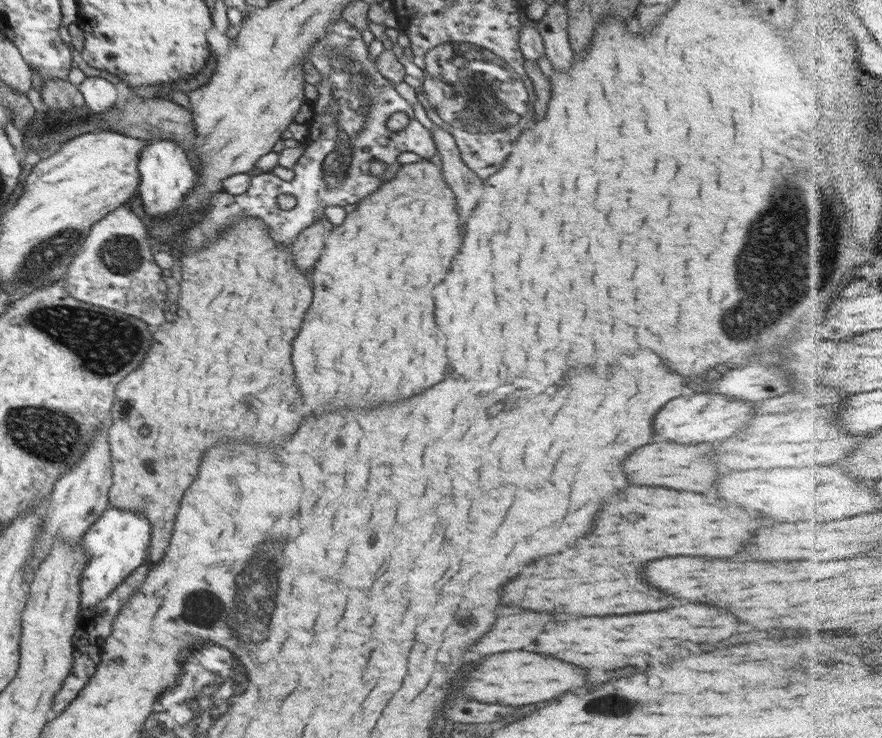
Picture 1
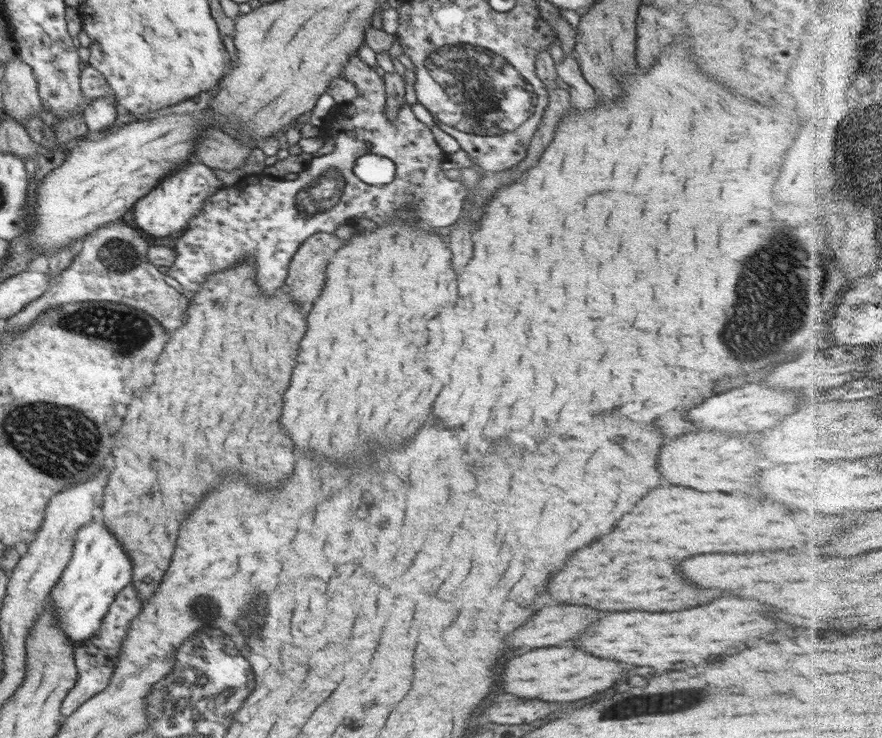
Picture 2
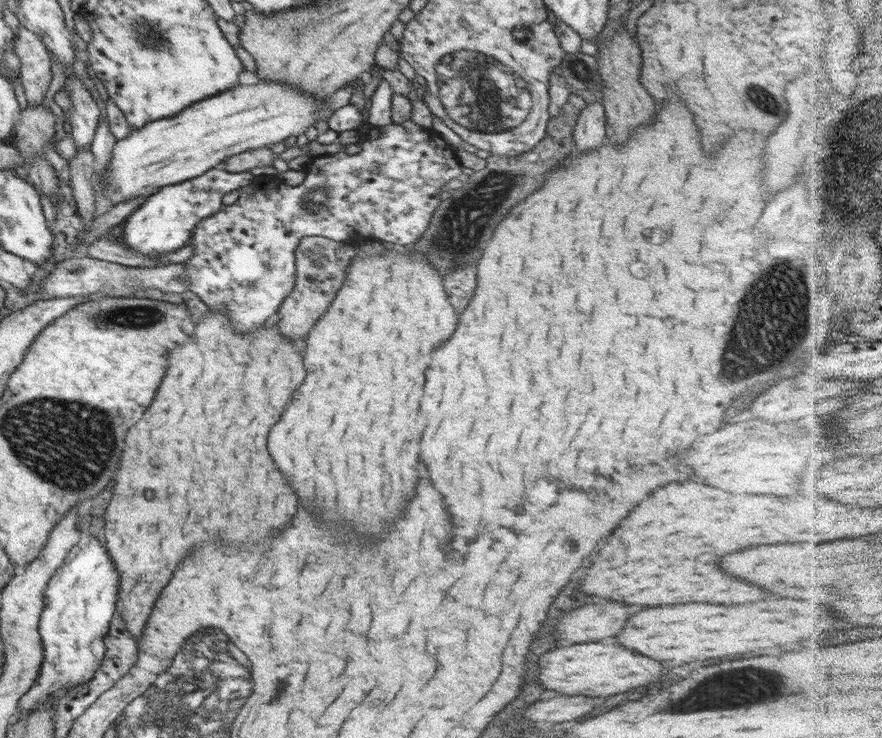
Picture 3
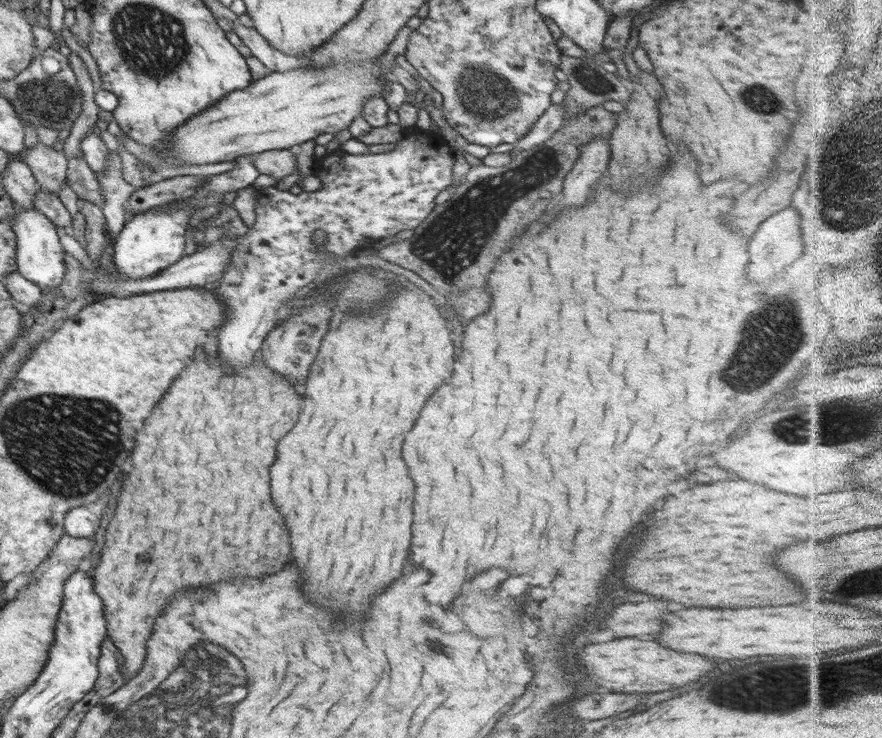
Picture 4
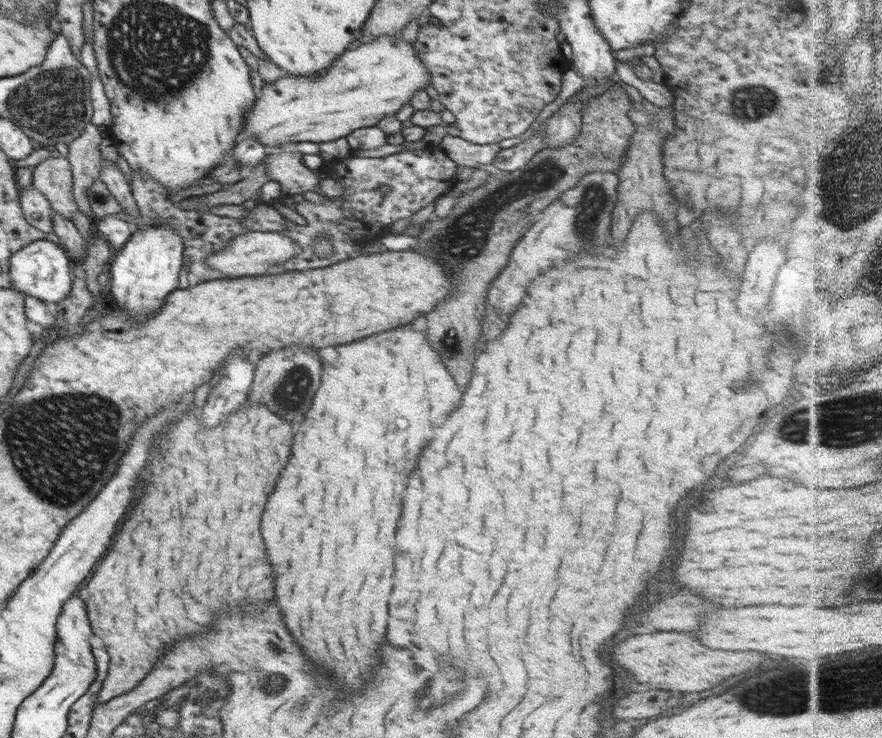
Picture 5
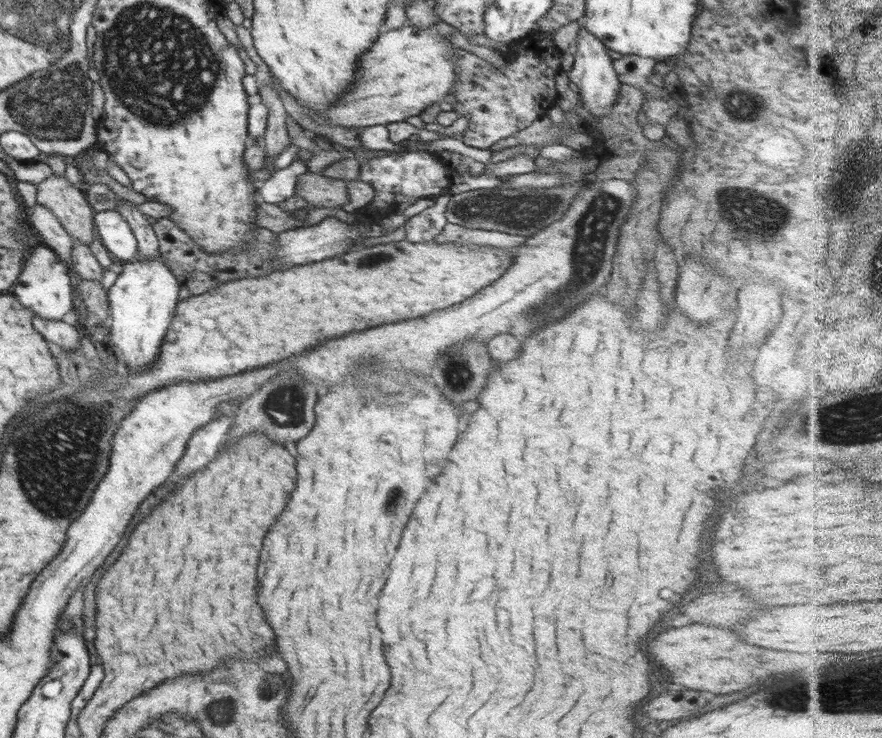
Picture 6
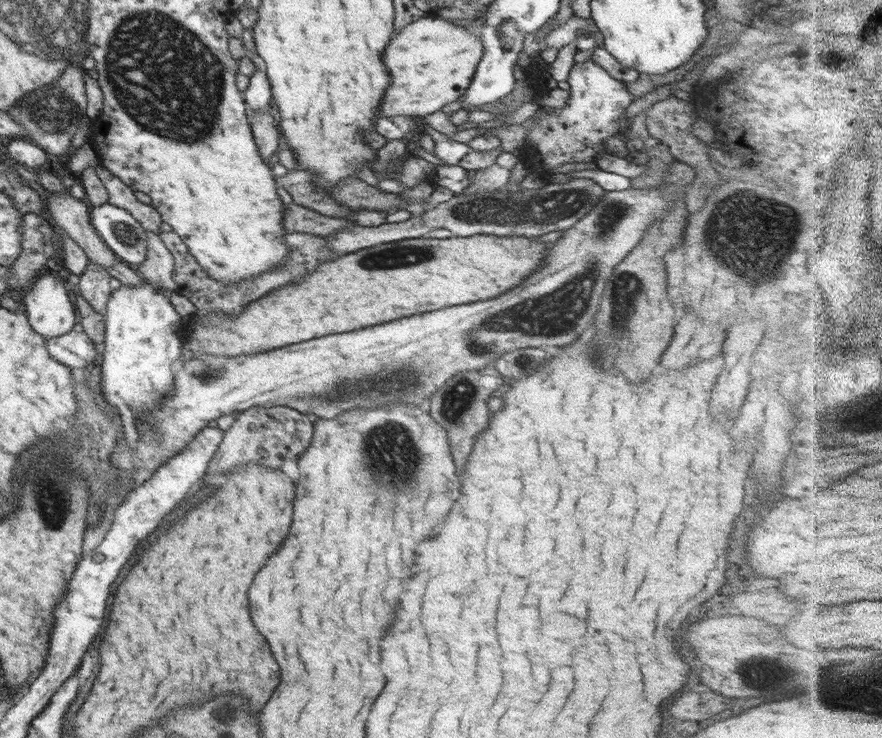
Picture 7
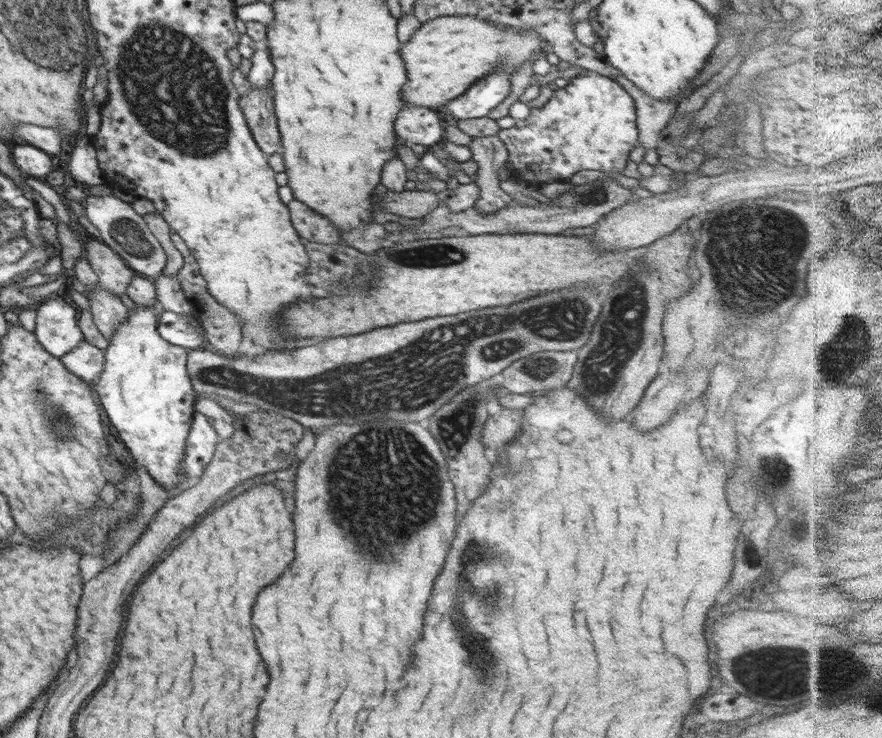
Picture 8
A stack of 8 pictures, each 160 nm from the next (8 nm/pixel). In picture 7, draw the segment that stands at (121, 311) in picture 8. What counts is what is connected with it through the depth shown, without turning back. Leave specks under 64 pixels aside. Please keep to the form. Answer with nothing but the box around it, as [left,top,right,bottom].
[77,263,112,316]

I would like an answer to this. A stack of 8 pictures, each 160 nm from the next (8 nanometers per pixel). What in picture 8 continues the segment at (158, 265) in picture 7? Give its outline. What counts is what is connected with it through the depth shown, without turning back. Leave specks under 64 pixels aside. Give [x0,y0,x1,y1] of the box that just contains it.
[153,272,194,317]

